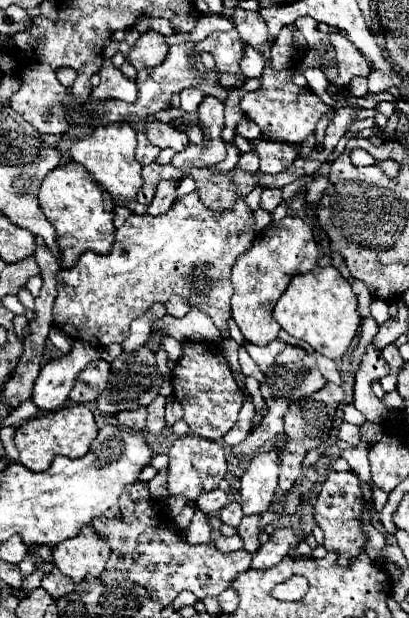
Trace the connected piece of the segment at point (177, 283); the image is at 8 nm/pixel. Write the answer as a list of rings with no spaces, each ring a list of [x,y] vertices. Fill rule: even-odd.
[[[193,190],[191,194],[181,196],[181,198],[171,206],[171,210],[169,210],[167,214],[161,214],[161,216],[131,214],[131,216],[125,220],[125,224],[123,224],[121,228],[117,228],[117,232],[115,232],[115,244],[113,244],[113,252],[111,252],[111,254],[101,256],[101,254],[95,254],[95,252],[85,252],[85,254],[77,260],[77,264],[75,264],[73,268],[59,272],[59,276],[57,276],[57,298],[55,298],[55,304],[53,304],[53,324],[55,324],[55,328],[59,328],[61,332],[65,332],[65,334],[71,336],[71,338],[79,338],[79,340],[83,340],[83,342],[89,342],[89,344],[95,346],[95,348],[101,348],[101,346],[107,348],[109,344],[121,344],[121,342],[127,340],[131,320],[147,316],[147,310],[149,310],[153,304],[167,304],[169,296],[179,294],[179,296],[183,296],[183,298],[191,304],[191,308],[197,308],[197,310],[209,314],[209,318],[213,320],[213,324],[217,326],[217,330],[223,332],[223,334],[227,334],[227,332],[229,332],[229,322],[227,322],[227,320],[231,318],[231,302],[229,302],[229,300],[231,300],[231,294],[233,294],[231,280],[229,280],[229,276],[231,276],[231,266],[233,266],[233,262],[235,262],[235,256],[243,254],[243,252],[251,246],[251,240],[255,240],[255,216],[253,216],[253,210],[245,204],[243,196],[237,196],[233,208],[229,208],[229,210],[225,210],[225,212],[213,212],[211,208],[207,208],[207,206],[201,202],[197,190]]]

